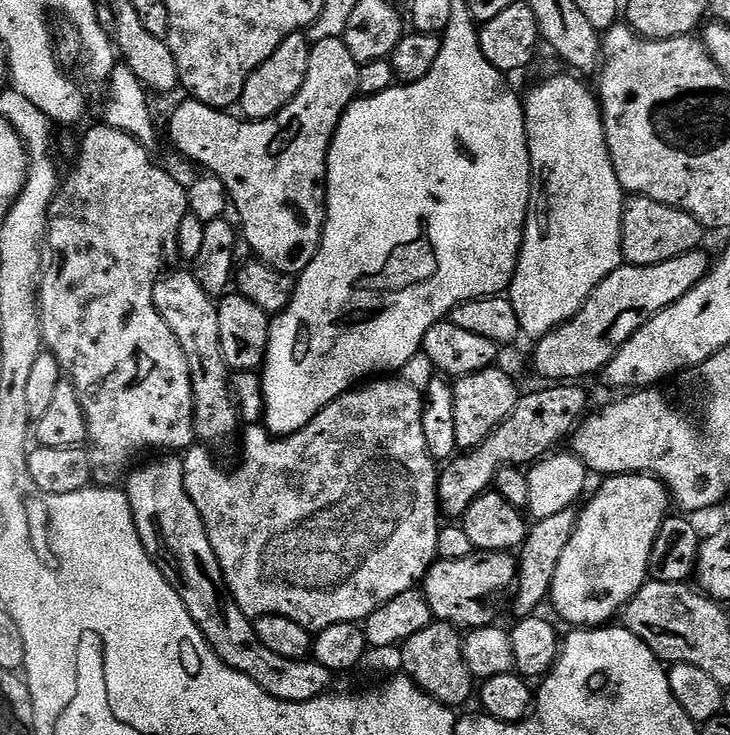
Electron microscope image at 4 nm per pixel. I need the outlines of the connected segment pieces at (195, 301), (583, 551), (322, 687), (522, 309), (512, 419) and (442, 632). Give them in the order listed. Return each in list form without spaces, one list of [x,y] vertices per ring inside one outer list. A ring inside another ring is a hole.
[[[191,271],[161,275],[154,286],[154,306],[162,314],[162,322],[170,326],[178,346],[186,354],[186,362],[192,375],[194,398],[194,422],[196,440],[209,449],[224,448],[228,440],[237,439],[242,428],[240,410],[232,390],[230,369],[222,354],[222,338],[218,326],[218,304],[198,282]]]
[[[633,474],[630,476],[609,476],[599,481],[600,489],[593,494],[592,497],[587,497],[586,503],[579,509],[576,517],[576,529],[570,538],[570,542],[566,545],[566,550],[562,550],[562,558],[558,561],[558,570],[554,570],[554,582],[550,593],[550,604],[556,607],[556,612],[565,620],[566,623],[572,624],[568,626],[579,626],[585,628],[599,628],[607,625],[609,622],[621,615],[629,602],[635,598],[635,595],[642,590],[644,584],[649,579],[648,575],[648,559],[650,558],[650,550],[654,546],[654,538],[658,538],[658,530],[662,526],[662,522],[670,512],[670,497],[667,488],[664,487],[661,480],[656,480],[652,476],[642,476]]]
[[[168,454],[163,457],[165,460],[152,460],[144,464],[140,469],[129,471],[126,476],[128,485],[128,501],[134,514],[134,526],[142,538],[142,546],[146,554],[158,566],[158,570],[168,579],[168,584],[182,598],[190,618],[202,630],[206,642],[218,654],[218,658],[226,666],[246,674],[266,694],[270,694],[279,700],[305,704],[316,696],[323,696],[329,691],[328,688],[334,680],[334,673],[326,670],[326,666],[317,664],[315,659],[291,660],[282,658],[282,654],[274,654],[270,646],[266,646],[258,638],[255,623],[239,608],[234,598],[228,593],[228,587],[222,574],[222,566],[214,554],[214,546],[210,546],[210,538],[206,534],[206,526],[202,522],[202,514],[198,514],[198,506],[190,502],[190,494],[186,494],[186,482],[184,481],[184,461],[175,455]]]
[[[567,75],[542,81],[522,100],[532,167],[532,197],[518,266],[506,295],[514,306],[514,314],[518,314],[521,333],[529,336],[532,342],[539,342],[546,334],[574,318],[594,289],[625,263],[622,254],[622,218],[626,193],[618,182],[606,142],[600,101],[597,93],[593,89],[591,92],[580,81],[583,79]]]
[[[564,382],[559,386],[544,387],[548,388],[540,388],[537,392],[525,391],[507,420],[503,420],[479,448],[465,451],[443,465],[439,473],[438,502],[441,513],[449,521],[459,521],[472,503],[495,485],[501,468],[531,466],[560,446],[555,444],[563,440],[565,443],[576,431],[589,411],[588,396],[580,389],[581,385]]]
[[[433,622],[426,626],[426,630],[418,630],[414,638],[406,641],[402,645],[402,652],[404,652],[403,675],[438,702],[456,710],[459,709],[459,704],[466,703],[471,696],[473,699],[474,678],[464,661],[464,642],[455,624]]]

